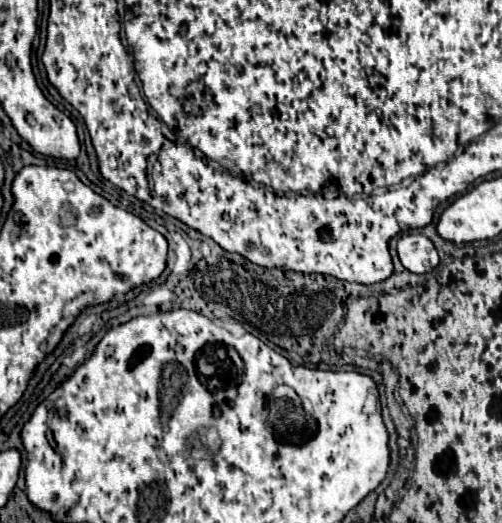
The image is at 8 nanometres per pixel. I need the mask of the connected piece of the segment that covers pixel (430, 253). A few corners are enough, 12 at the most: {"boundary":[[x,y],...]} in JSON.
{"boundary":[[401,235],[397,255],[411,273],[439,265],[425,235]]}

